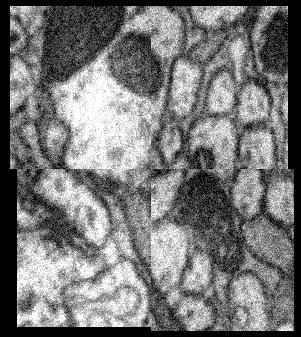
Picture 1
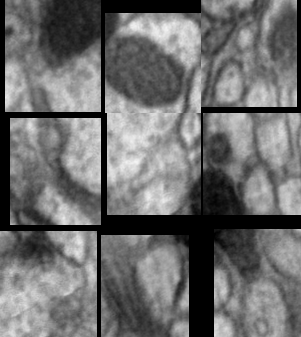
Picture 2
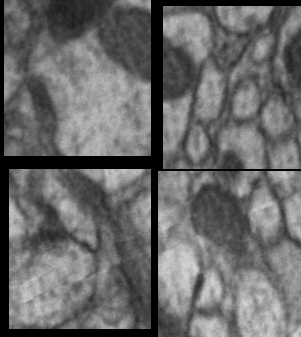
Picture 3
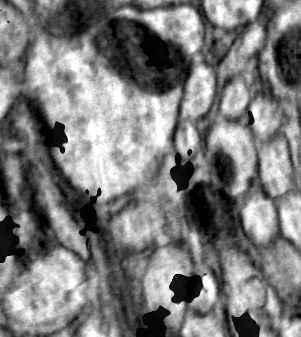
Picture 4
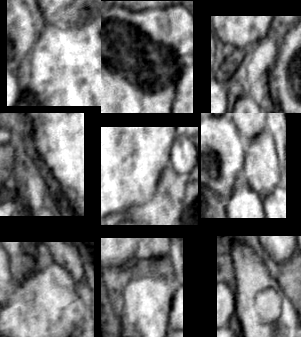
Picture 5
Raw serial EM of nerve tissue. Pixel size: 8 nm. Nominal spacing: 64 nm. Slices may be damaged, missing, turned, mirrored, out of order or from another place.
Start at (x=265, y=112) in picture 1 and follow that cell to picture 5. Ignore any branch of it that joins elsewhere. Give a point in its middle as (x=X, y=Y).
(x=248, y=114)

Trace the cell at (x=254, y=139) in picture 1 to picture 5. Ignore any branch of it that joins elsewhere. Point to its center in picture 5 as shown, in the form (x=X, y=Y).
(x=262, y=165)

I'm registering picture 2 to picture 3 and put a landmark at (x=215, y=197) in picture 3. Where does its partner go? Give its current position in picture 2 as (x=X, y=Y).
(x=210, y=185)

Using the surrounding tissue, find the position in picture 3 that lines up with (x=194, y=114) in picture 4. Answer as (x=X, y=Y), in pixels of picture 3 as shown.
(x=206, y=120)

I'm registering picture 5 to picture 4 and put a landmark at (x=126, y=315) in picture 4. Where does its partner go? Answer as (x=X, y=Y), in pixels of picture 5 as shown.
(x=108, y=328)

